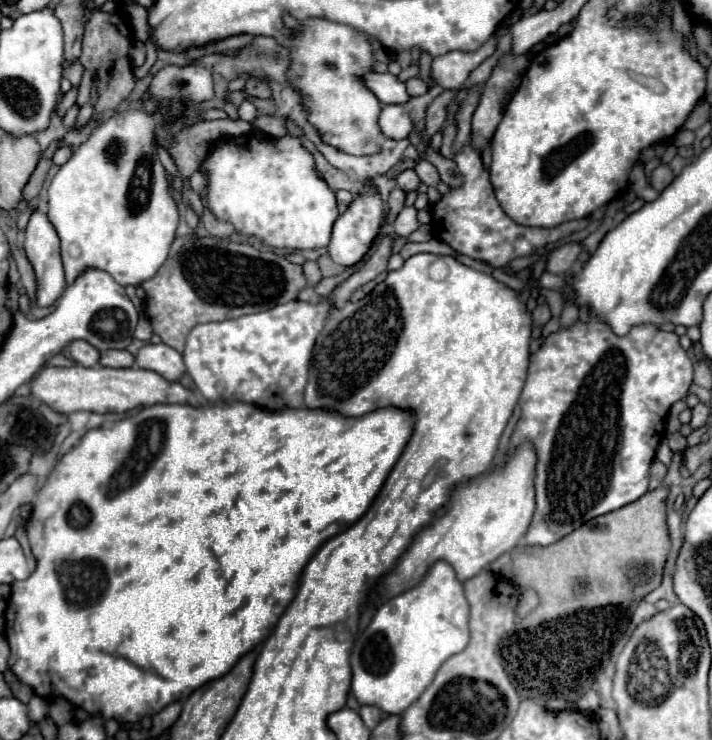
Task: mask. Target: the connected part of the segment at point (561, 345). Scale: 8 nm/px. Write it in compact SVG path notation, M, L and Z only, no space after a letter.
M590 314L588 322L576 320L550 334L540 350L532 354L528 378L518 402L522 416L510 442L512 450L530 440L538 452L536 512L524 542L548 546L580 528L580 524L618 510L646 494L648 468L664 436L664 418L670 406L688 394L692 376L692 360L680 346L678 334L658 330L650 324L634 326L626 336L616 336L606 322Z

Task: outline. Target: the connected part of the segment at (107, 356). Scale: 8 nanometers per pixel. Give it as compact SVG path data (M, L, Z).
M106 350L100 356L100 364L110 368L130 368L134 364L134 356L128 350Z

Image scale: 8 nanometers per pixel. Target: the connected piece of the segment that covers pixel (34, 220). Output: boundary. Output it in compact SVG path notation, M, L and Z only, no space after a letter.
M36 210L30 216L30 222L26 226L24 250L26 250L26 256L36 274L36 306L44 308L44 306L56 304L56 300L62 296L62 290L66 288L64 268L62 268L62 260L60 260L60 242L58 242L58 234L56 234L54 226L46 218L46 214L42 214L40 210Z

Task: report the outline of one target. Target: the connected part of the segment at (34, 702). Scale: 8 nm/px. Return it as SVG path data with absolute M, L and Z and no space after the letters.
M34 696L34 698L30 700L30 704L28 704L28 714L30 714L30 720L40 722L40 720L48 714L48 704L46 704L46 700L40 698L40 696Z

